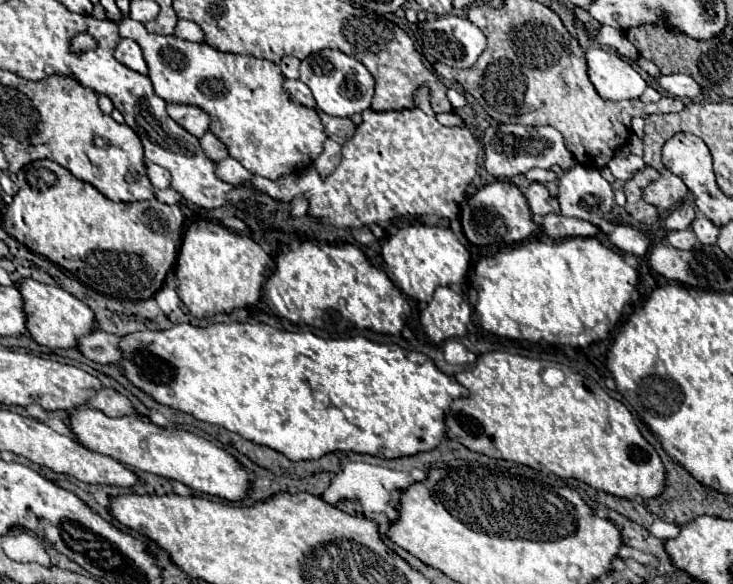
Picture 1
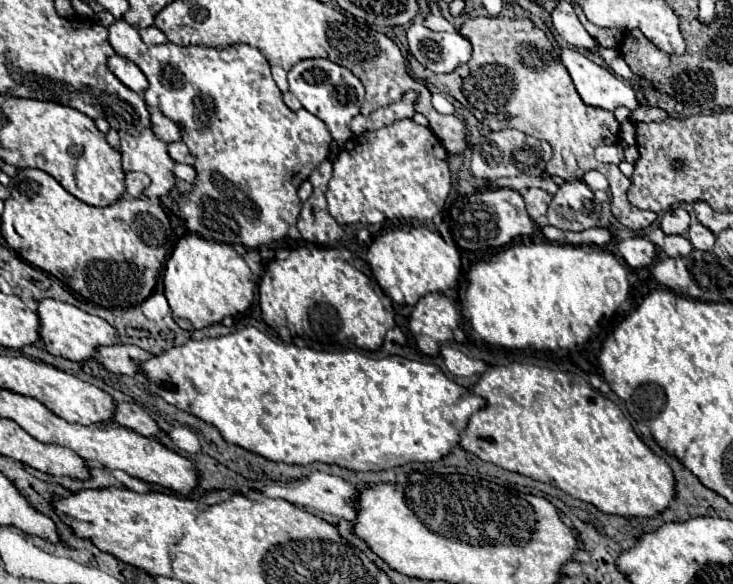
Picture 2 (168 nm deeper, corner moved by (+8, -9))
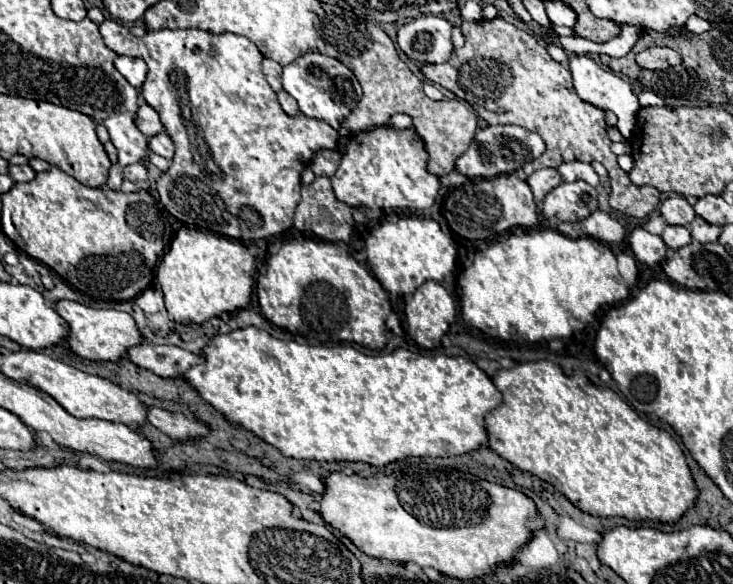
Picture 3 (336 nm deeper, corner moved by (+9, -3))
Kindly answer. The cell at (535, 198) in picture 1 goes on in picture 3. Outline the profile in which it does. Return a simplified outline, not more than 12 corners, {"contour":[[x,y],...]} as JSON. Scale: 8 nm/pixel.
{"contour":[[557,168],[535,170],[527,178],[537,202],[559,186]]}

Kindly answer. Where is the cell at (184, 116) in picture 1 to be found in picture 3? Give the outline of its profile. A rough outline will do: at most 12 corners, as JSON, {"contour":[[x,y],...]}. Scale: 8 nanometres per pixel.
{"contour":[[139,102],[135,126],[149,138],[161,134],[159,114]]}

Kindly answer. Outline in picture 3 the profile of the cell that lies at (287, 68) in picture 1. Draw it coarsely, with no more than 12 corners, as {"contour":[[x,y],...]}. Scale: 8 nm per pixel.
{"contour":[[263,60],[263,74],[275,92],[281,92],[281,66]]}

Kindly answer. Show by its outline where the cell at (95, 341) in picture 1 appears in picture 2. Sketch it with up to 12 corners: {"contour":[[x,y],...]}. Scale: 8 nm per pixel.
{"contour":[[98,346],[96,360],[114,374],[136,376],[138,346]]}

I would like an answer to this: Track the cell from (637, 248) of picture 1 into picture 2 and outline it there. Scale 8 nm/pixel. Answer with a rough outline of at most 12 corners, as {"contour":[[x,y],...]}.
{"contour":[[640,236],[620,240],[616,250],[632,268],[652,264],[656,246]]}

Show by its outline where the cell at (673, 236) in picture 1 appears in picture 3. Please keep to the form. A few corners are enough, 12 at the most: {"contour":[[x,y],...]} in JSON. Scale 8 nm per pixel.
{"contour":[[665,226],[663,242],[671,250],[687,246],[693,238],[685,226]]}

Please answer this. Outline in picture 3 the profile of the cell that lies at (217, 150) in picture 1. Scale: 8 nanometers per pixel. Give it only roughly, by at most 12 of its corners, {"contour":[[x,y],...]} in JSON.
{"contour":[[155,134],[147,140],[151,152],[173,158],[173,142],[167,134]]}

